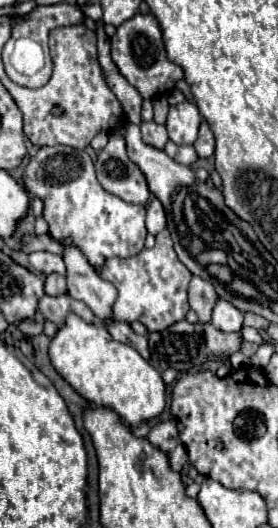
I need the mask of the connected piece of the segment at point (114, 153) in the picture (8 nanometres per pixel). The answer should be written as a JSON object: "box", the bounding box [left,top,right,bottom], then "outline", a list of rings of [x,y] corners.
{"box":[95,137,151,205],"outline":[[[109,137],[105,149],[99,151],[95,161],[97,181],[107,193],[119,195],[123,201],[145,205],[151,197],[141,169],[127,157],[123,137]]]}

